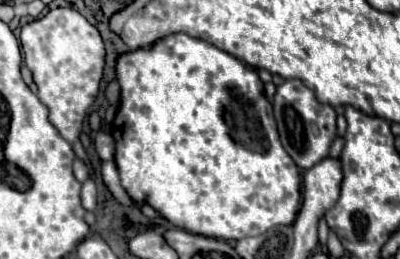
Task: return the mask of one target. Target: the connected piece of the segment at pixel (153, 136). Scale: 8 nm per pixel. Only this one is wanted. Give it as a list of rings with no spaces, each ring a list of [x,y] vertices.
[[[169,34],[169,36],[155,40],[147,48],[119,54],[117,64],[115,64],[115,78],[121,86],[121,104],[113,120],[113,132],[111,132],[111,136],[115,138],[115,164],[121,174],[121,186],[127,190],[127,194],[135,202],[149,204],[167,222],[171,222],[177,228],[183,228],[193,234],[217,238],[217,240],[241,240],[247,236],[263,234],[265,230],[279,226],[279,224],[293,224],[297,210],[299,210],[299,200],[301,200],[301,172],[279,142],[271,102],[267,100],[263,82],[259,80],[259,74],[253,68],[245,66],[241,60],[219,50],[217,46],[209,42],[191,38],[187,34]]]

